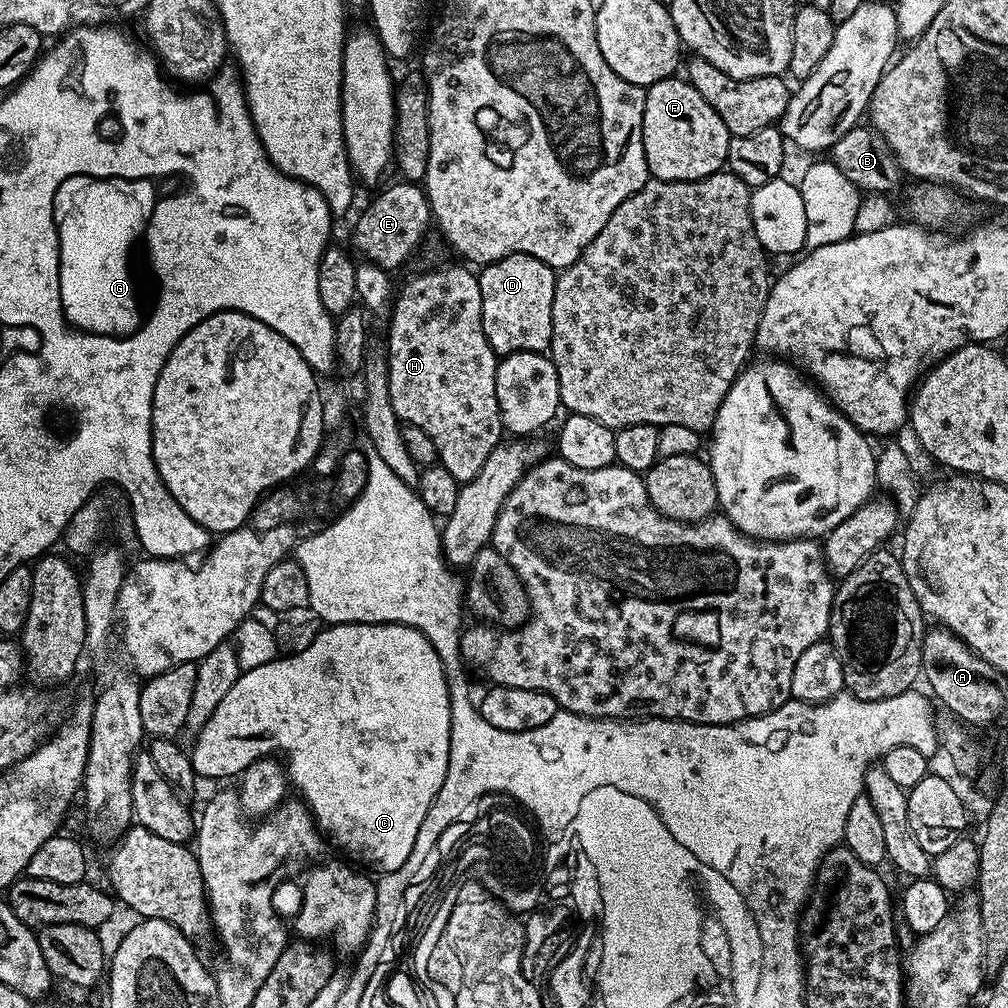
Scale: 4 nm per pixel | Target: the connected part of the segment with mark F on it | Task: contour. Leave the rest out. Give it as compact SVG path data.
M669 78L647 85L644 94L644 117L642 118L642 142L648 163L648 171L657 180L701 180L721 171L728 162L728 144L733 135L726 130L726 122L718 118L714 106L694 90L687 79Z

